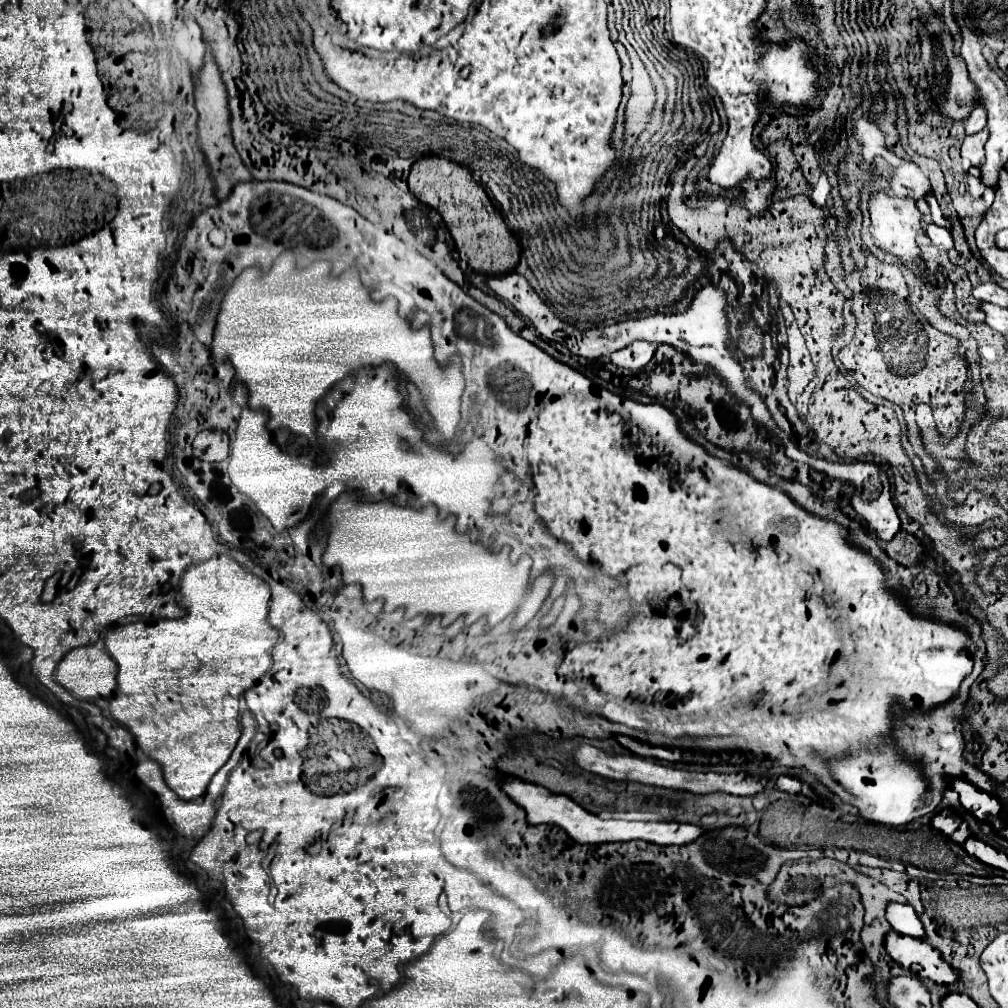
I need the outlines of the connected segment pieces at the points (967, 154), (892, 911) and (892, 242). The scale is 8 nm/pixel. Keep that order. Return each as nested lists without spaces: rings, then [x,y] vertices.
[[[988,129],[968,135],[962,143],[962,157],[968,159],[972,165],[980,165],[984,161],[984,143],[988,139]]]
[[[892,903],[888,907],[888,919],[890,919],[892,929],[902,933],[902,935],[912,935],[912,937],[920,937],[920,939],[924,939],[924,935],[926,935],[924,925],[918,919],[918,915],[916,915],[912,905]]]
[[[876,193],[870,197],[870,219],[872,219],[872,241],[878,249],[886,249],[888,253],[896,255],[916,277],[920,277],[924,283],[938,287],[938,269],[928,269],[926,261],[922,263],[922,251],[920,245],[926,241],[926,225],[922,223],[922,213],[918,211],[916,203],[912,199],[900,199],[890,197],[886,193]]]

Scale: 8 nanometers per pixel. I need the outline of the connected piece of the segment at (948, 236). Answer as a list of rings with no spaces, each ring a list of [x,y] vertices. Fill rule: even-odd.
[[[934,223],[928,225],[928,237],[932,241],[932,245],[936,245],[938,249],[942,251],[950,251],[954,247],[954,239],[952,239],[952,233],[944,227],[938,227]]]

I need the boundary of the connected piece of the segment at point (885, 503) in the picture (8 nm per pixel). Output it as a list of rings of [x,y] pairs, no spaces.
[[[886,471],[882,475],[884,475],[882,493],[876,499],[852,497],[852,507],[864,519],[864,523],[876,531],[876,535],[882,541],[890,541],[896,535],[896,531],[900,529],[900,517],[896,513],[896,505],[892,503],[890,481],[886,477]]]

